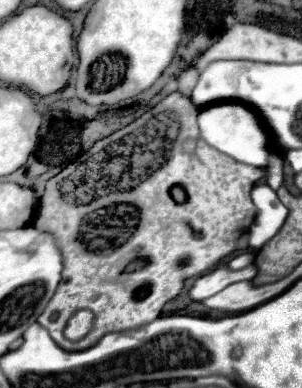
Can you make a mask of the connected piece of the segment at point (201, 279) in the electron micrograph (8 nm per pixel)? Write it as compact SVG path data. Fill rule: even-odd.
M221 264L221 266L215 266L213 270L209 270L207 274L197 276L191 290L189 290L189 296L193 300L205 300L205 298L221 292L225 286L229 286L233 282L251 280L255 274L257 274L255 266L247 266L247 268L235 272L235 270L229 270L229 266Z

